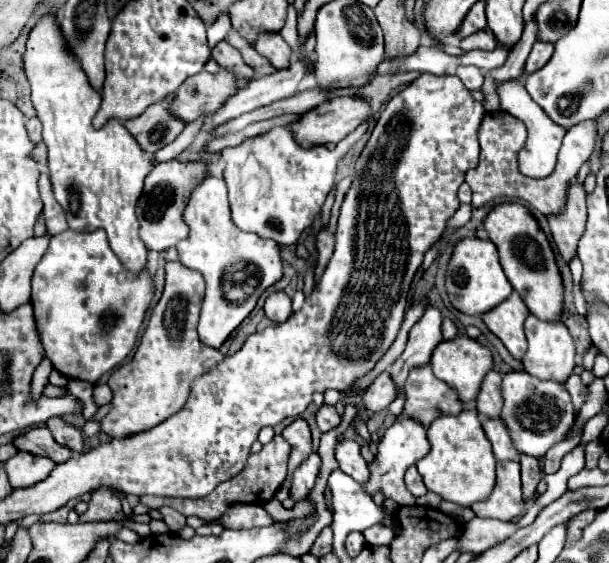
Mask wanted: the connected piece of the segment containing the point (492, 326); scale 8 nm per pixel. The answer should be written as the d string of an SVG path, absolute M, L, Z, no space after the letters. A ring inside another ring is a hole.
M514 290L504 302L500 302L498 308L492 308L490 312L482 314L484 324L492 334L496 334L508 352L520 360L524 356L526 348L526 336L524 336L524 316L528 316L528 308L520 294Z

